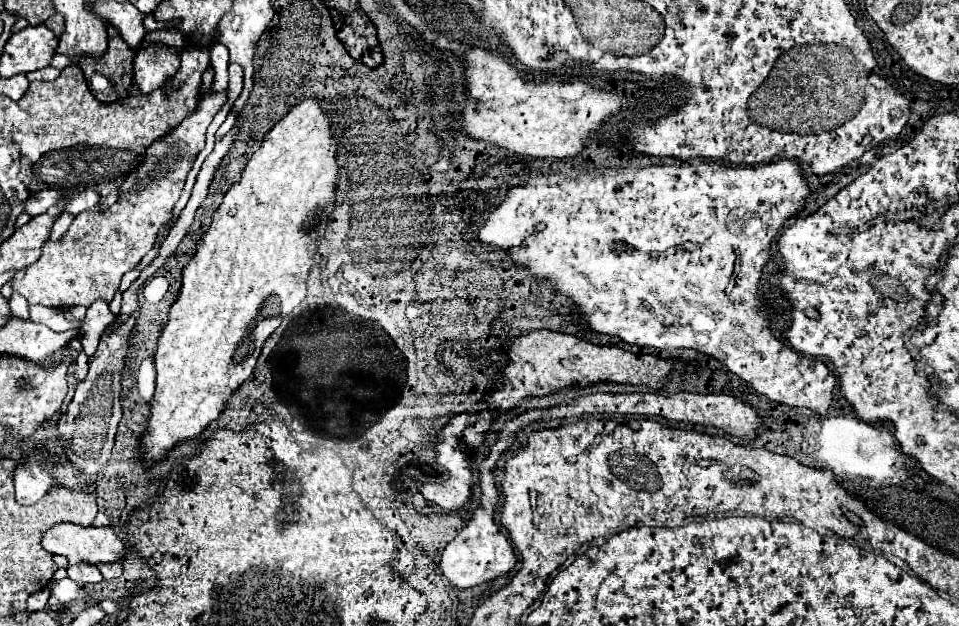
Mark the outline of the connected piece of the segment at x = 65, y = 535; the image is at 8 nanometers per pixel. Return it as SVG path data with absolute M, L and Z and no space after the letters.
M55 524L43 536L43 548L51 554L63 554L69 564L75 562L115 562L123 558L123 542L107 528L81 524Z

